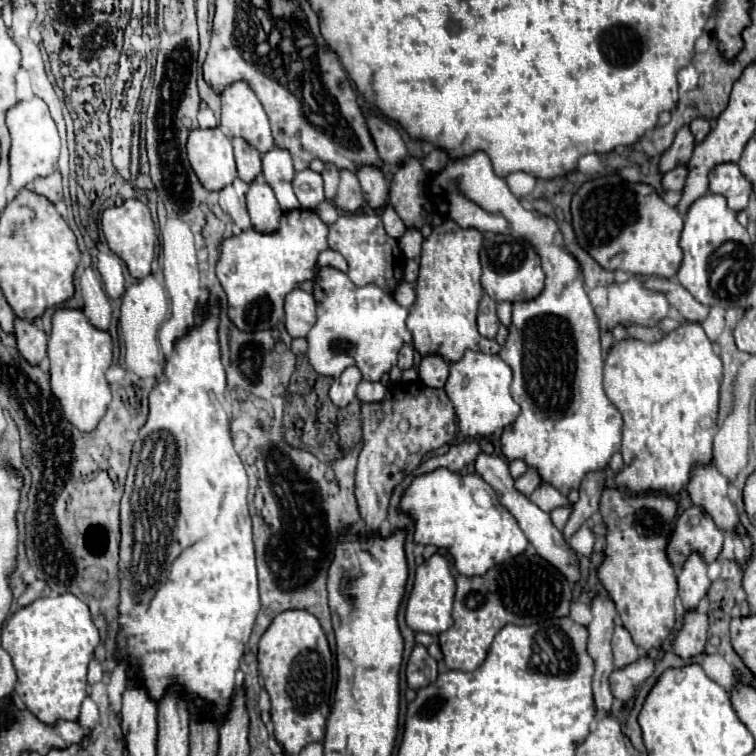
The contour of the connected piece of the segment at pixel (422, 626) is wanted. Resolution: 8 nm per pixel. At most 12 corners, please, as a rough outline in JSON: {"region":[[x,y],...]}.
{"region":[[446,556],[416,568],[406,624],[432,636],[452,626],[456,582]]}

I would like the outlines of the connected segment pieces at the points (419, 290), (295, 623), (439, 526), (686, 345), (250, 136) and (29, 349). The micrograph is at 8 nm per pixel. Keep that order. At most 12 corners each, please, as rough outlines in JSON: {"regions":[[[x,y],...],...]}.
{"regions":[[[482,232],[424,238],[408,322],[422,356],[502,346],[476,330]],[[280,612],[258,644],[286,754],[322,740],[332,654],[316,616]],[[416,476],[400,508],[414,540],[446,548],[464,576],[528,538],[478,476]],[[698,322],[616,342],[618,488],[712,460],[722,360]],[[244,80],[222,92],[222,128],[260,154],[274,146],[264,106]],[[16,318],[16,342],[30,364],[46,358],[48,336],[36,322]]]}

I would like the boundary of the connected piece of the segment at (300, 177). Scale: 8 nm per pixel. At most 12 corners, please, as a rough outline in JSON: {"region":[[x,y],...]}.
{"region":[[310,168],[294,174],[292,188],[302,208],[324,198],[322,176]]}

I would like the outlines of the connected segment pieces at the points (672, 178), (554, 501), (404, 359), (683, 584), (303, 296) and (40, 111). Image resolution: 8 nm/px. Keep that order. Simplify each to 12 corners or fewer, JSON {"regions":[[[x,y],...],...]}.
{"regions":[[[676,166],[662,178],[664,190],[682,190],[688,168]],[[542,482],[530,500],[544,512],[568,506],[568,498]],[[404,344],[398,354],[398,368],[414,366],[414,346]],[[692,552],[678,574],[686,610],[708,592],[706,562]],[[296,288],[286,296],[286,330],[306,336],[316,322],[314,298]],[[46,102],[6,114],[16,190],[54,172],[60,136]]]}

